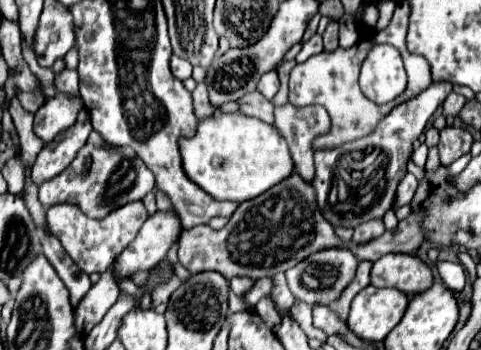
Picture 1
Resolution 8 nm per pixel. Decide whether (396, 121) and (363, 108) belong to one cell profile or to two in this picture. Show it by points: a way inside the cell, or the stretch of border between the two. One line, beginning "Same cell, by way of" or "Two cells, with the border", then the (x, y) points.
Two cells, with the border (328, 150), (371, 135), (376, 130), (376, 127), (386, 118), (386, 115), (392, 112), (392, 109), (420, 95), (433, 82)

